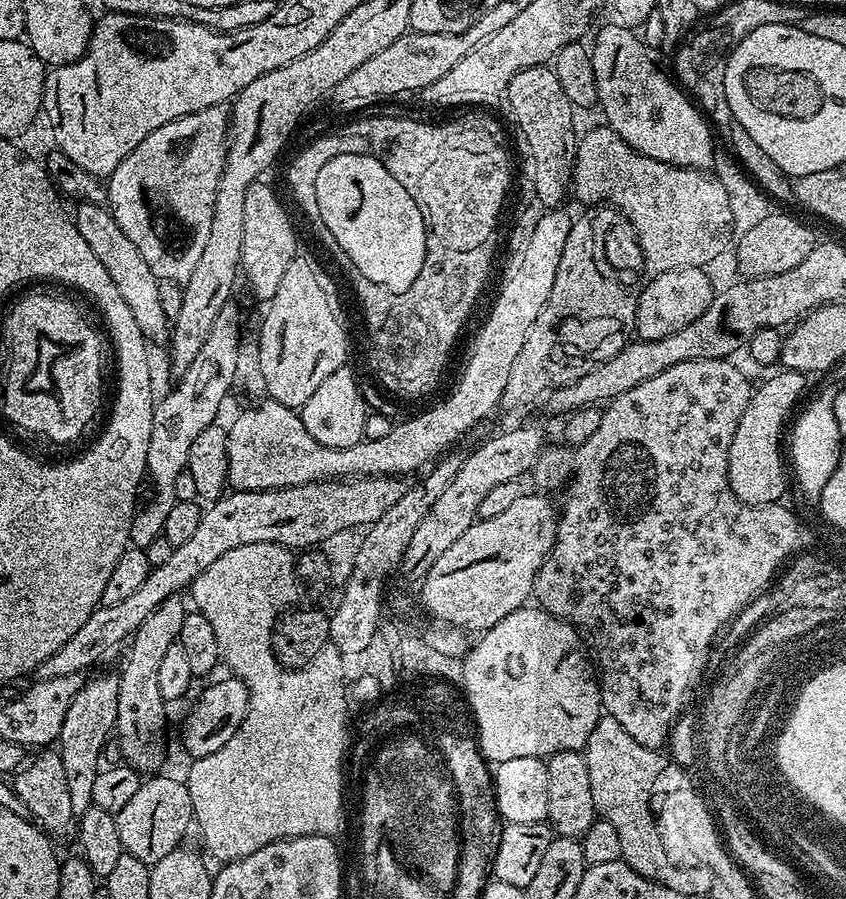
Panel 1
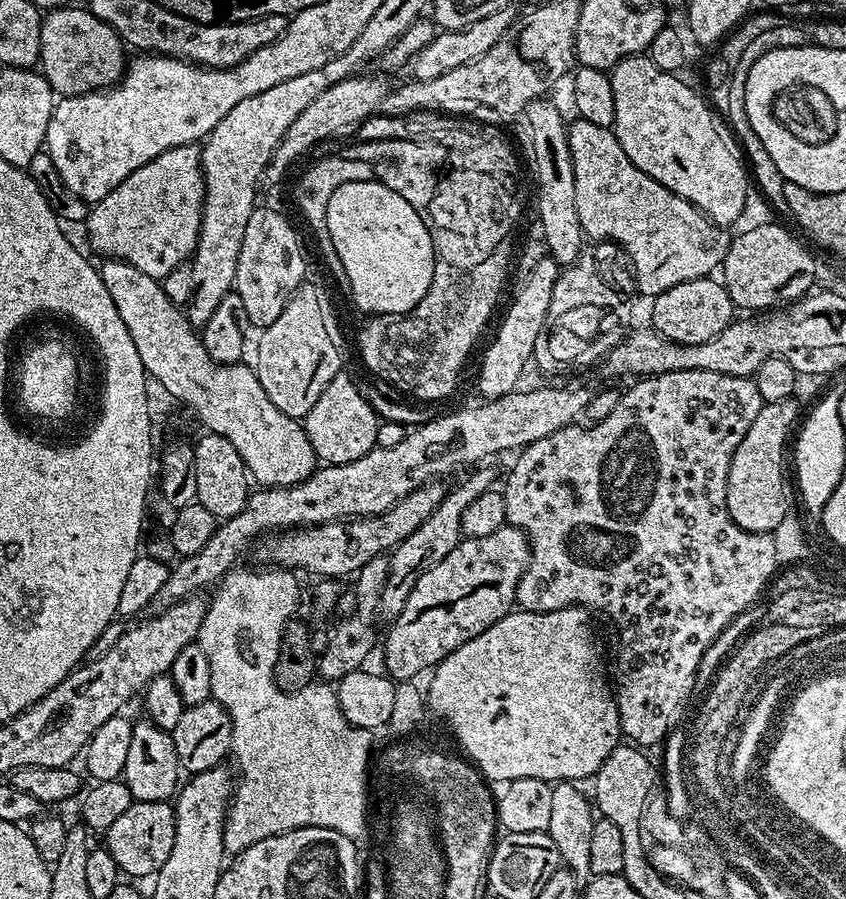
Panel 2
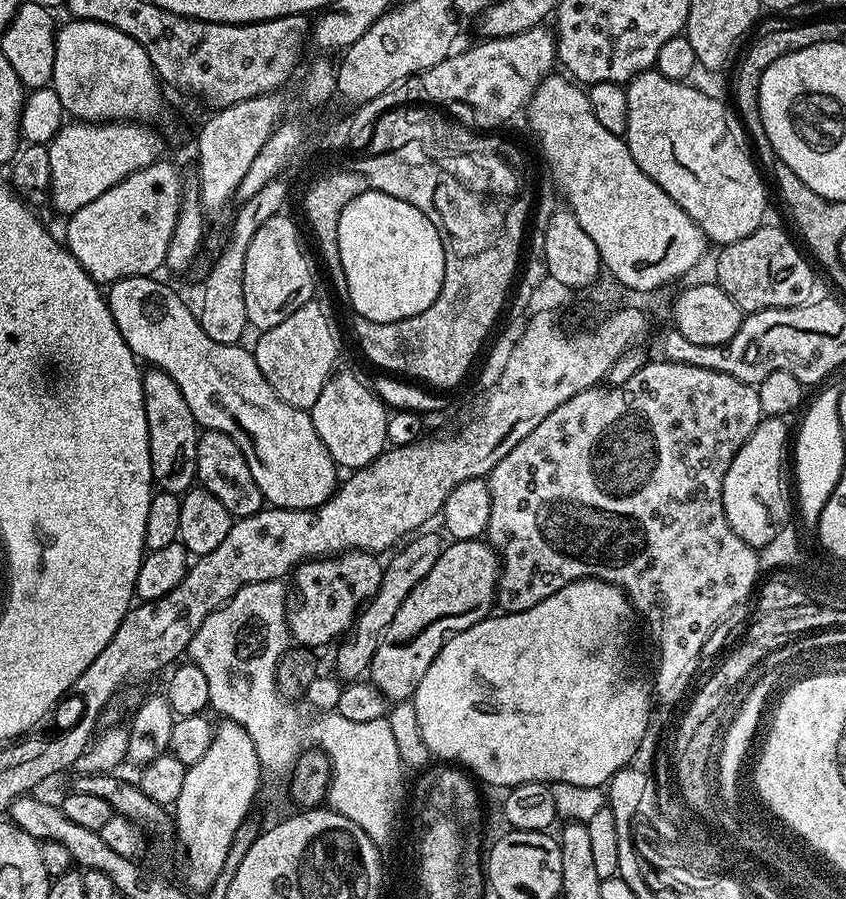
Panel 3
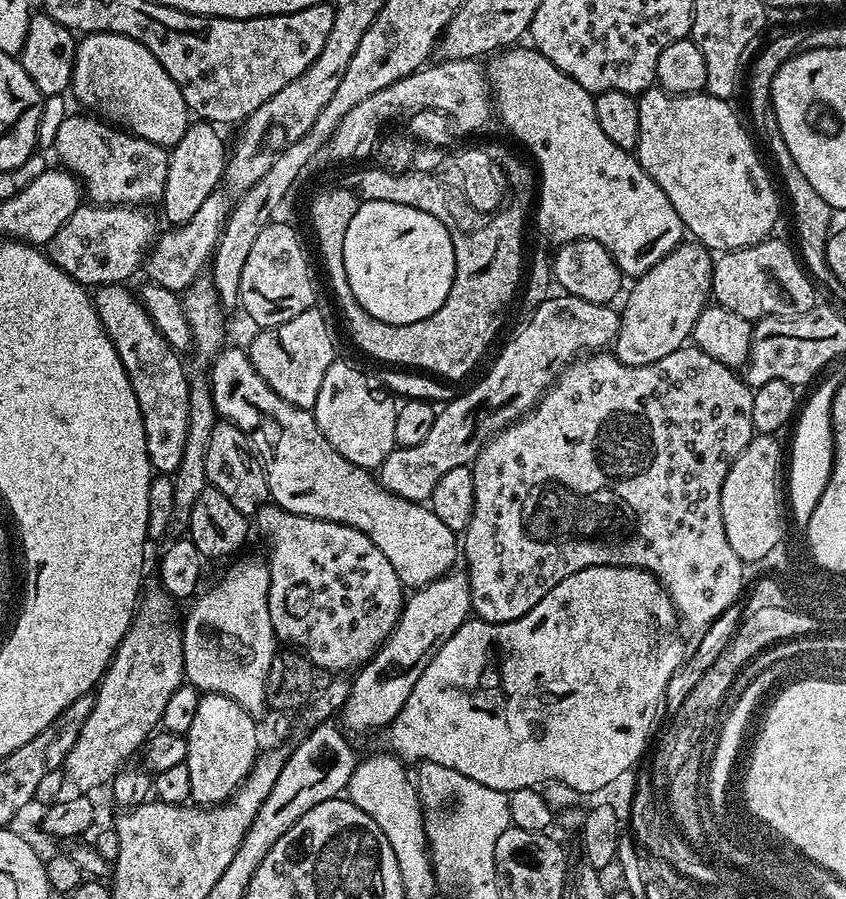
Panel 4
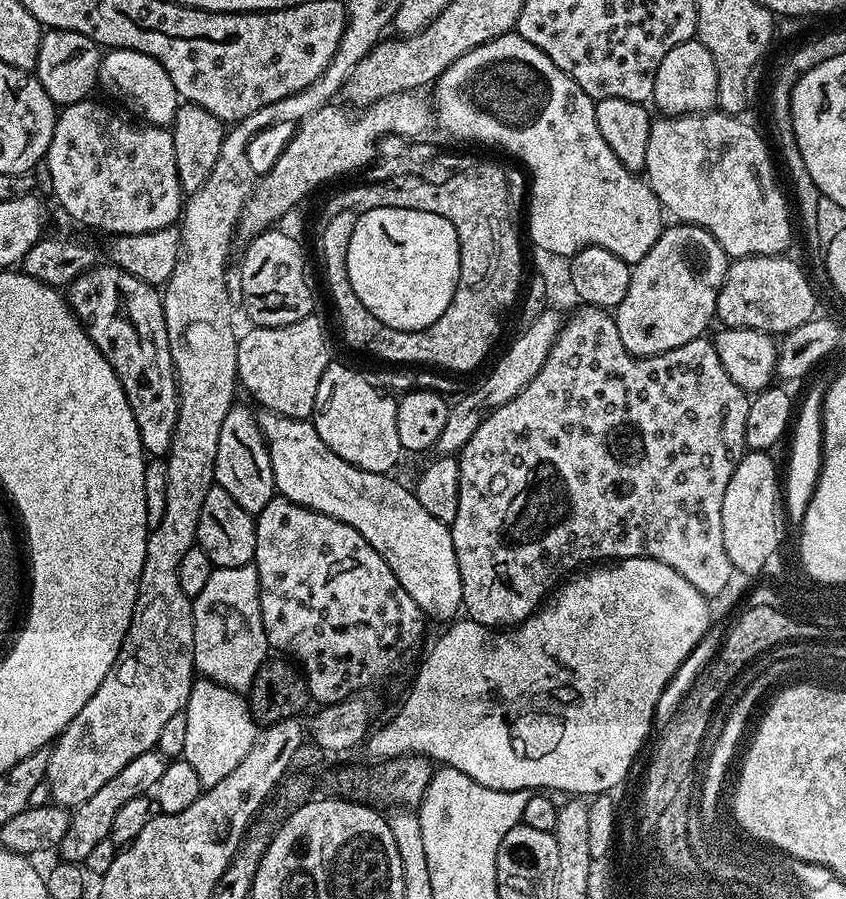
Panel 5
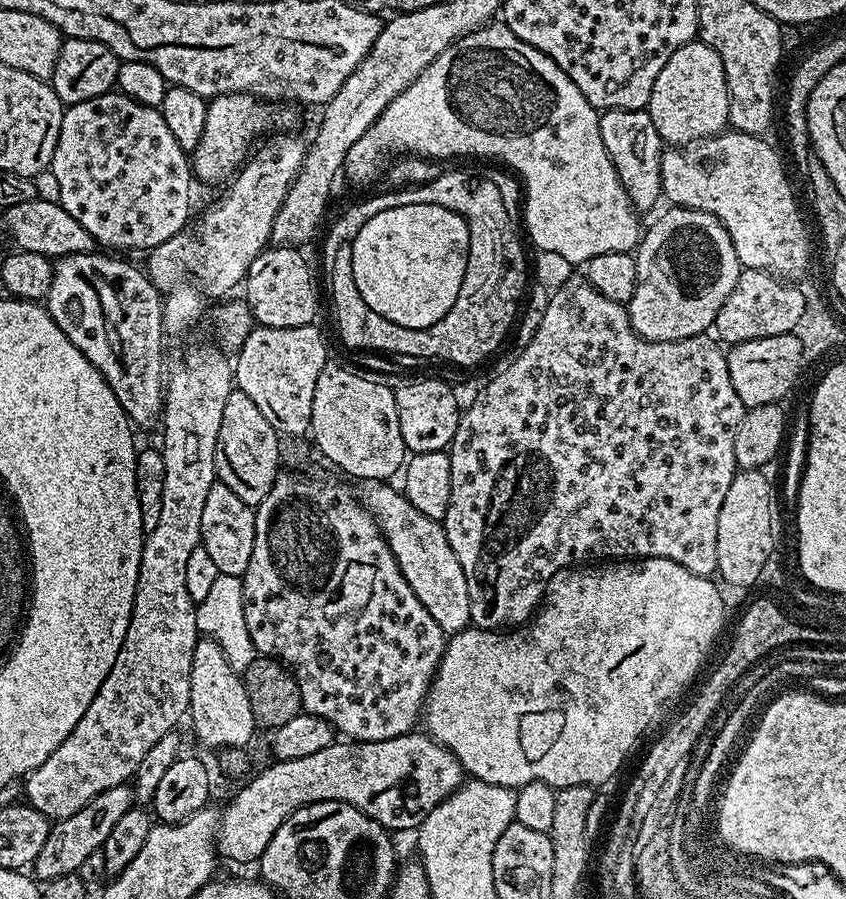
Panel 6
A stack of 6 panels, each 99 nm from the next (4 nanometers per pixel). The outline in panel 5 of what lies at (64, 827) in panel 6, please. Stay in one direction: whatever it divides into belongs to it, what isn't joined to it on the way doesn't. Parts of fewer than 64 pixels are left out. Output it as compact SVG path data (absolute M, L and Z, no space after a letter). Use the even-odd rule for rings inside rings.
M159 750L138 754L138 758L134 758L134 762L127 766L122 766L122 770L118 770L118 774L110 778L110 782L106 782L102 790L98 790L98 794L93 794L91 798L86 798L86 802L76 805L71 813L72 821L66 830L66 836L62 838L58 849L59 859L69 864L83 865L86 854L94 850L94 845L111 837L112 823L118 810L122 810L122 806L126 806L130 798L148 796L155 789L158 778L162 778L168 763Z

